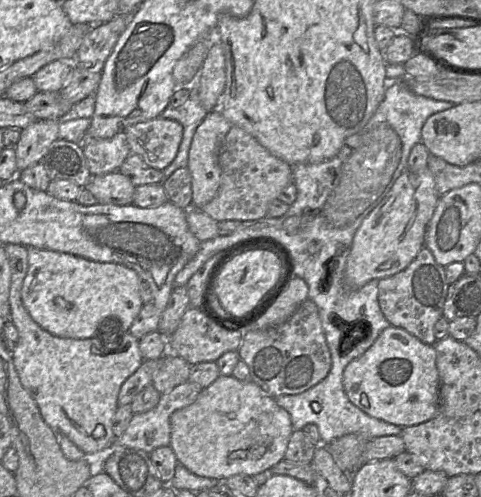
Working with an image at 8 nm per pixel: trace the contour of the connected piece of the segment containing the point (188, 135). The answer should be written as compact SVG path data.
M198 75L189 85L189 99L182 106L167 106L161 113L162 118L173 119L183 126L183 138L174 160L163 170L164 180L179 168L187 167L189 150L196 129L209 113L201 104L198 88Z

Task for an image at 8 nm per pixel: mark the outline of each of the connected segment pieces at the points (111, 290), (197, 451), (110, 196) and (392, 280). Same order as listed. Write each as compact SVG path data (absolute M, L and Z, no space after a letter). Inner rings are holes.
M28 248L28 271L21 298L32 319L54 336L73 339L100 337L111 340L129 331L144 303L139 275L111 262L92 261L73 254ZM108 329L114 330L110 336Z
M220 375L210 386L204 388L189 406L176 410L170 416L170 447L178 463L191 473L207 478L226 480L237 474L255 476L271 469L284 459L293 433L290 414L280 407L275 398L267 395L253 381L242 382L233 375Z
M113 171L103 175L93 175L87 186L101 204L133 204L136 186L121 172Z
M424 246L415 259L404 270L378 281L378 303L383 315L391 326L403 328L421 342L433 345L436 342L434 325L443 317L442 312L448 286L449 284L445 277L444 267L436 262L431 251Z

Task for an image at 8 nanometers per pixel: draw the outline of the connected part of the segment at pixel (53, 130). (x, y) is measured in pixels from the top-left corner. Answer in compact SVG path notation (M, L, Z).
M37 119L21 129L15 147L18 172L40 162L49 146L59 139L58 120Z

